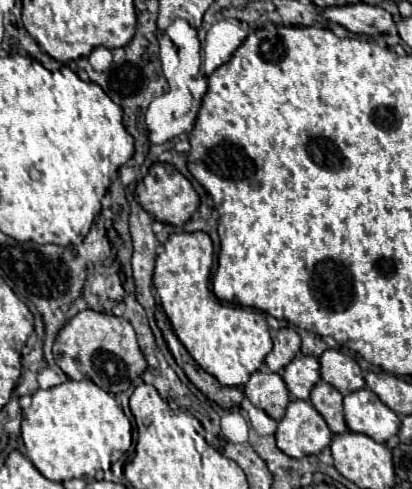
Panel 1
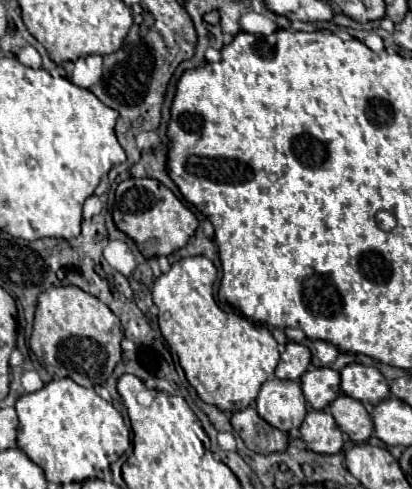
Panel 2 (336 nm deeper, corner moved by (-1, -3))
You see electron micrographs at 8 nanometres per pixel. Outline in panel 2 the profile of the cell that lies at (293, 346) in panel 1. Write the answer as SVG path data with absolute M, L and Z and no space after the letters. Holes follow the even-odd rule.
M295 341L287 343L285 353L281 355L281 361L275 369L275 375L279 379L291 379L291 381L299 381L299 377L307 371L311 363L311 351Z

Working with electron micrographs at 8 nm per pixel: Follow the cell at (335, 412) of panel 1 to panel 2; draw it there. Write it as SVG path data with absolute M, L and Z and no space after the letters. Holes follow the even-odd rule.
M341 393L331 405L329 413L337 421L339 429L353 441L353 443L363 443L371 437L373 433L373 423L369 419L369 413L365 405L345 393Z

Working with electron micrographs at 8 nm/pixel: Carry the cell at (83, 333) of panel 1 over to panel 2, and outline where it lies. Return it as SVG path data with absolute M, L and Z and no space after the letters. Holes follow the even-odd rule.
M51 287L35 311L31 351L53 377L69 377L83 387L105 385L121 361L123 327L113 311L79 287Z

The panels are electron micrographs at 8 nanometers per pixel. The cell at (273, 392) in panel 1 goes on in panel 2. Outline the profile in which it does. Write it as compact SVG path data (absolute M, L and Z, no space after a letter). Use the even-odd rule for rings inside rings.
M271 377L261 385L257 395L257 411L271 427L277 427L283 433L297 429L307 413L301 385L297 381Z

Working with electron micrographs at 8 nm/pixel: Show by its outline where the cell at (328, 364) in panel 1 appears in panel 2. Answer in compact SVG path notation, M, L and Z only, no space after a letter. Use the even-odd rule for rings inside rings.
M349 363L341 371L341 389L365 405L377 405L389 395L387 379L375 367L359 363Z

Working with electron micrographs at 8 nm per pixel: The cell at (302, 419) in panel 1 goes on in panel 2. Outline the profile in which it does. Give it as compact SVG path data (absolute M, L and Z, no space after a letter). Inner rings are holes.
M309 411L299 431L307 449L313 453L339 453L343 447L343 433L327 411Z

